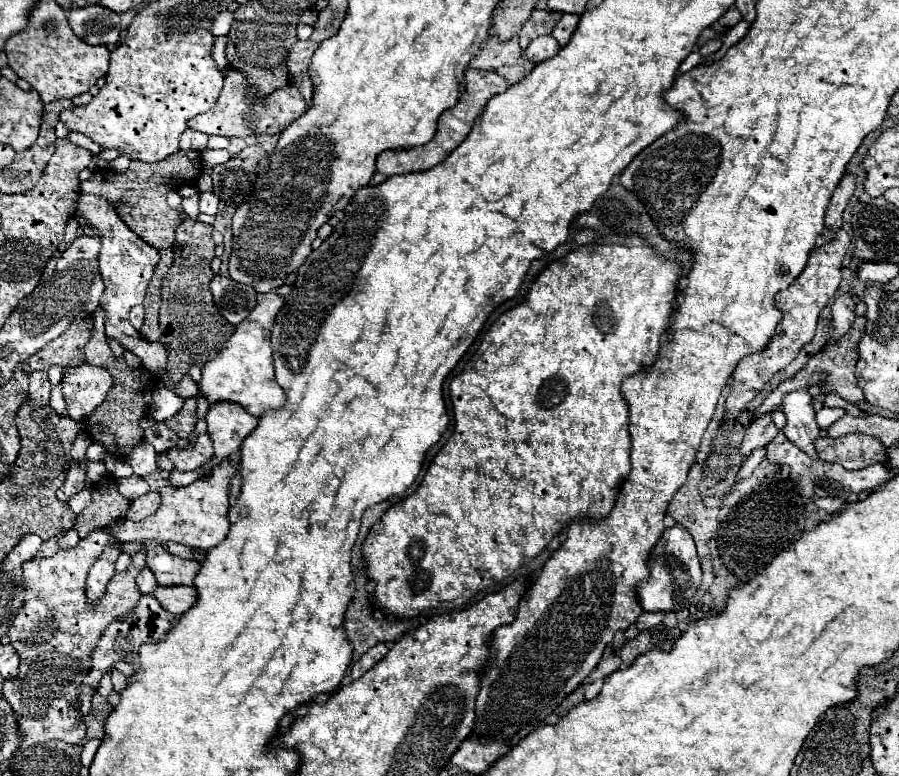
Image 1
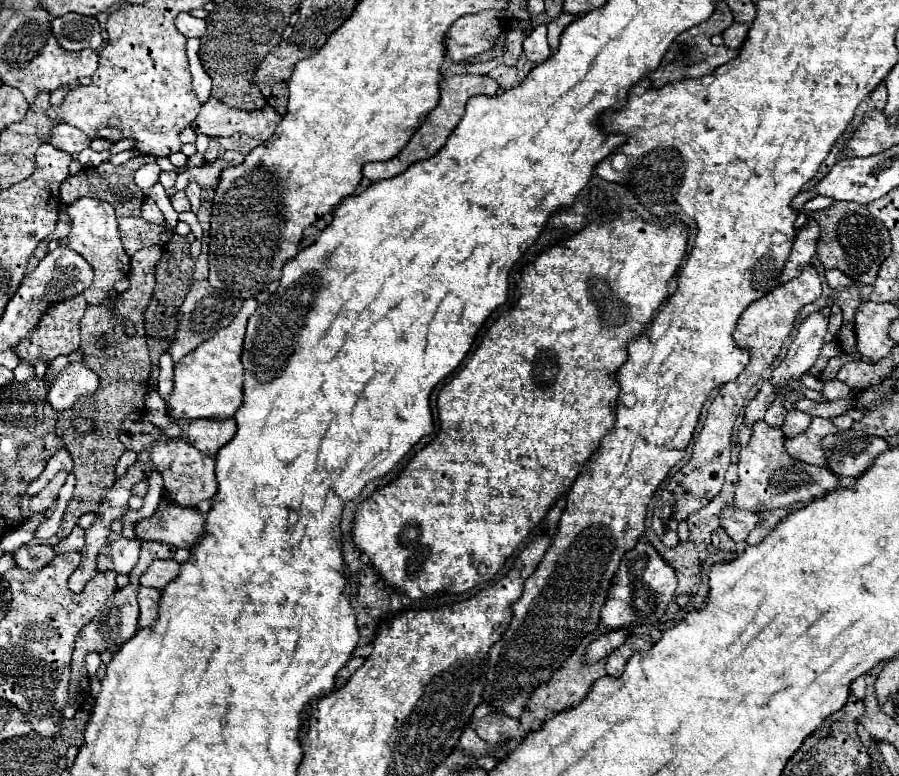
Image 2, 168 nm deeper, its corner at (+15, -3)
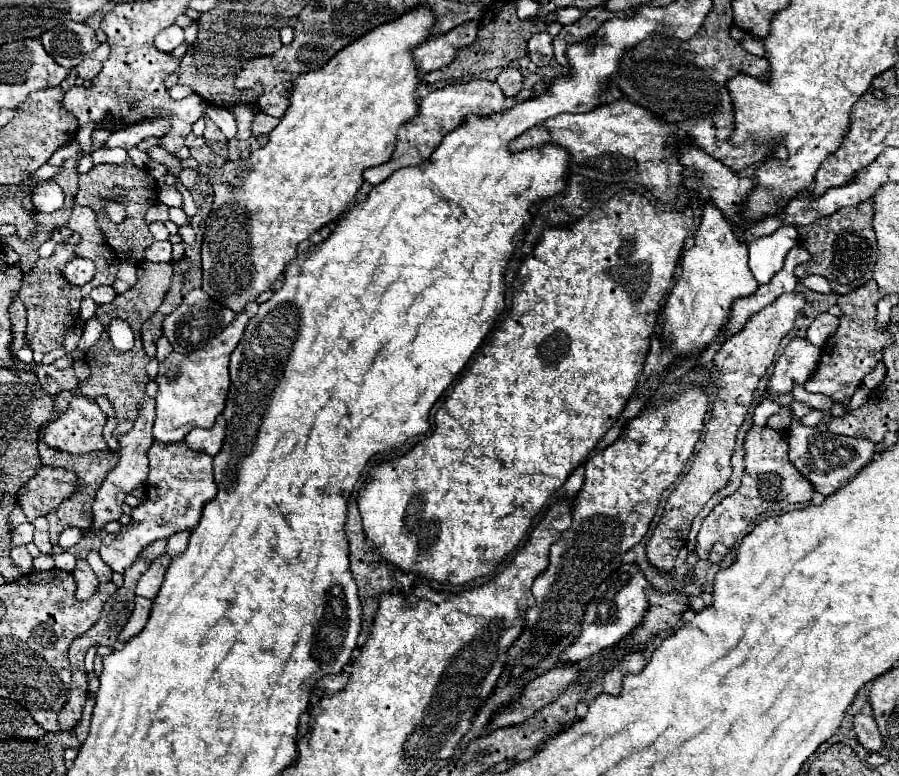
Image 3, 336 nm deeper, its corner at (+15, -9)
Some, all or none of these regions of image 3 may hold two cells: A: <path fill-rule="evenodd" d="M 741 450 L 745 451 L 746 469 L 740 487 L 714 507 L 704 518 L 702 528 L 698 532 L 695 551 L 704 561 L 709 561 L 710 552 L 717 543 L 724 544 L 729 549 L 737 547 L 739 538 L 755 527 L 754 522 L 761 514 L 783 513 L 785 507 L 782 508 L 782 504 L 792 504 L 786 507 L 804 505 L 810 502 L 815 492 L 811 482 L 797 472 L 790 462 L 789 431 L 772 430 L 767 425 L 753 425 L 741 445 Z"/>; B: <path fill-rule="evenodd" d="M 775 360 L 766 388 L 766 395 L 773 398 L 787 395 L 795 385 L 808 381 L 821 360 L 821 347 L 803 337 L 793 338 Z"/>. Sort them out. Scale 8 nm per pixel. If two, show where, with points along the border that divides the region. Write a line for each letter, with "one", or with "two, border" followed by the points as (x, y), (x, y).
A: one
B: one

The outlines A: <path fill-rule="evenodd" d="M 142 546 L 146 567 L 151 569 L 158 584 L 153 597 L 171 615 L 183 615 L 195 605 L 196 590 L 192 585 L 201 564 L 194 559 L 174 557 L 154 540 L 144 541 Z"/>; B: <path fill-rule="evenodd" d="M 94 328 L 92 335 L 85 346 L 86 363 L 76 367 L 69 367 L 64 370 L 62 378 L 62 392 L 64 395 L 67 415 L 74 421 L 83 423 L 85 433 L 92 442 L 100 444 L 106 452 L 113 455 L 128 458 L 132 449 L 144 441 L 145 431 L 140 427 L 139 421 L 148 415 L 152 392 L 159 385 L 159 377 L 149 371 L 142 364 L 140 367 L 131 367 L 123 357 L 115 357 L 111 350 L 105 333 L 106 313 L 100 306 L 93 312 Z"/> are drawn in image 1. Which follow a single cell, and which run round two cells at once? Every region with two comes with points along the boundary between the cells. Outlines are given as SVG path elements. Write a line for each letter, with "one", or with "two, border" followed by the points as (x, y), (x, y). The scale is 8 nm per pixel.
A: two, border (158, 585), (175, 585), (191, 586)
B: two, border (86, 363), (89, 362), (102, 366), (112, 377), (113, 383), (106, 397), (83, 422)

